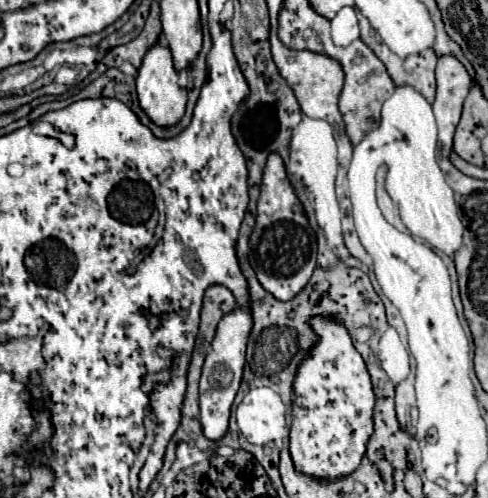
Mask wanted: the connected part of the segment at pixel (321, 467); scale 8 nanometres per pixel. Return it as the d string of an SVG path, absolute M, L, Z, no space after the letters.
M314 317L310 321L312 329L320 335L318 345L312 349L310 357L300 365L298 375L294 379L296 399L292 405L292 427L290 427L290 455L298 471L308 473L312 477L328 477L336 479L348 475L360 467L360 459L366 453L366 443L374 431L372 411L374 411L374 391L370 383L368 369L364 365L362 355L354 349L346 327L336 321Z

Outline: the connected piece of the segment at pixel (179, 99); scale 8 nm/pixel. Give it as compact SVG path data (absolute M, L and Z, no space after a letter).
M154 43L148 53L142 59L142 65L136 75L136 87L138 87L138 99L140 107L146 111L146 115L162 127L170 127L178 123L186 109L186 89L178 85L178 73L172 65L172 53L166 45Z

